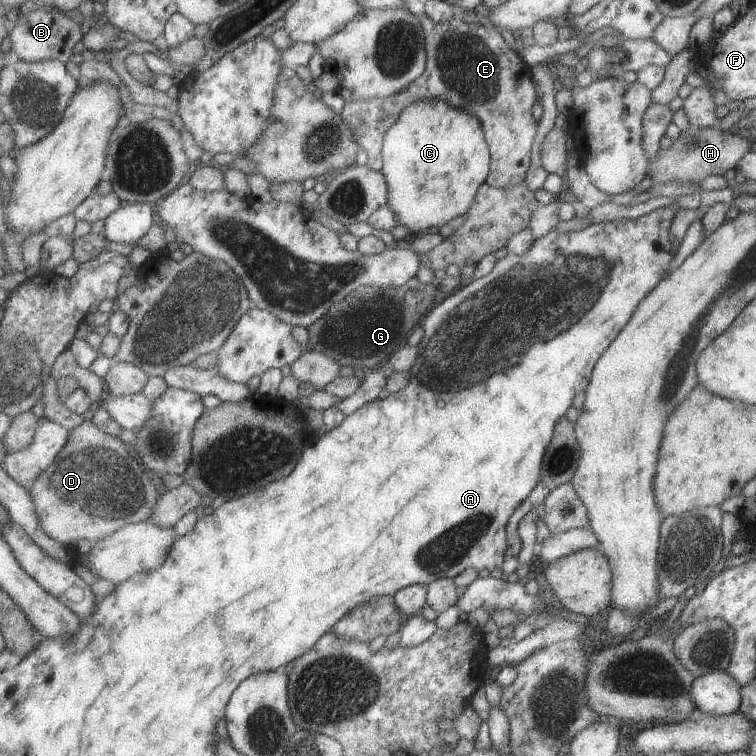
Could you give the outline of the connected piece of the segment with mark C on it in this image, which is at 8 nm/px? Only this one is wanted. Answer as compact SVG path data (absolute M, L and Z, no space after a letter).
M435 98L419 100L403 110L383 141L383 159L383 172L390 184L389 206L401 225L420 235L429 228L449 226L449 222L470 212L479 190L490 177L492 153L481 119L465 116L461 110Z

